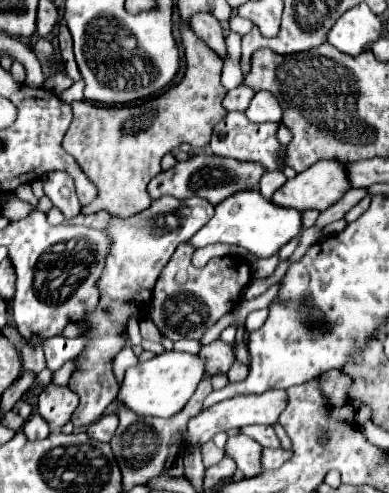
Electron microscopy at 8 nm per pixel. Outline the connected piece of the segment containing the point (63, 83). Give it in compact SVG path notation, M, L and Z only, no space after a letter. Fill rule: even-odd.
M56 73L54 77L50 77L50 79L44 83L44 87L50 89L50 91L54 91L54 93L62 93L64 89L72 87L72 83L74 83L74 81L70 81L70 77L66 77L64 73Z

